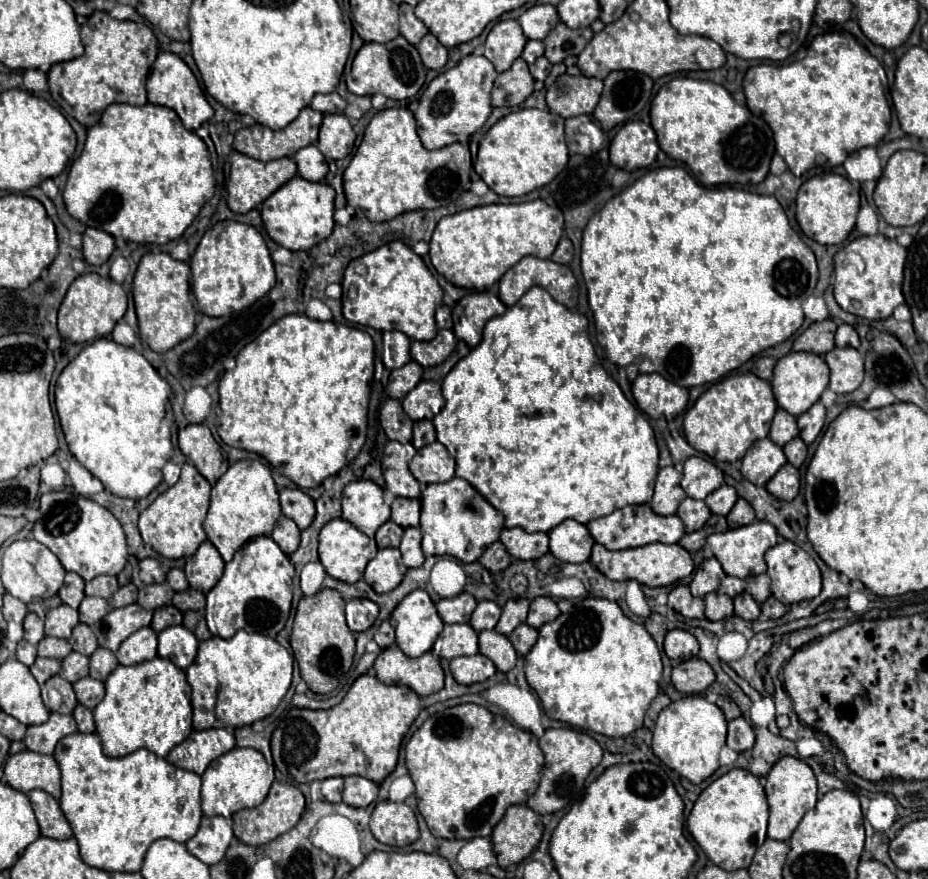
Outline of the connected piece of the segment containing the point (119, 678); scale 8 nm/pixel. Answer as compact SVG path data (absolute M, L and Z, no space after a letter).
M160 656L134 666L118 666L106 680L106 696L94 708L94 722L106 756L118 758L146 748L164 758L192 732L190 684L184 670Z

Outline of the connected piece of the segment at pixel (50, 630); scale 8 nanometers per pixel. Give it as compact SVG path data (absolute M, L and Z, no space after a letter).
M60 604L58 608L46 614L46 636L70 638L72 628L78 624L78 610L70 608L68 604Z

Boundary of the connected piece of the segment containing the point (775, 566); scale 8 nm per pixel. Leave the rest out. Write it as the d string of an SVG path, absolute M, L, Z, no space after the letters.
M784 540L776 546L772 546L766 552L767 575L772 580L772 594L774 598L778 598L782 604L794 604L800 600L812 600L820 594L820 568L816 566L814 558L810 554L806 554L800 546L796 546L790 540Z

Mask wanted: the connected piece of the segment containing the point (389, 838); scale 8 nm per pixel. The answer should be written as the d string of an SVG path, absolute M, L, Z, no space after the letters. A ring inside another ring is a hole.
M378 802L372 818L370 818L370 830L376 840L388 846L408 846L414 840L418 840L418 822L416 814L410 806L404 802Z

